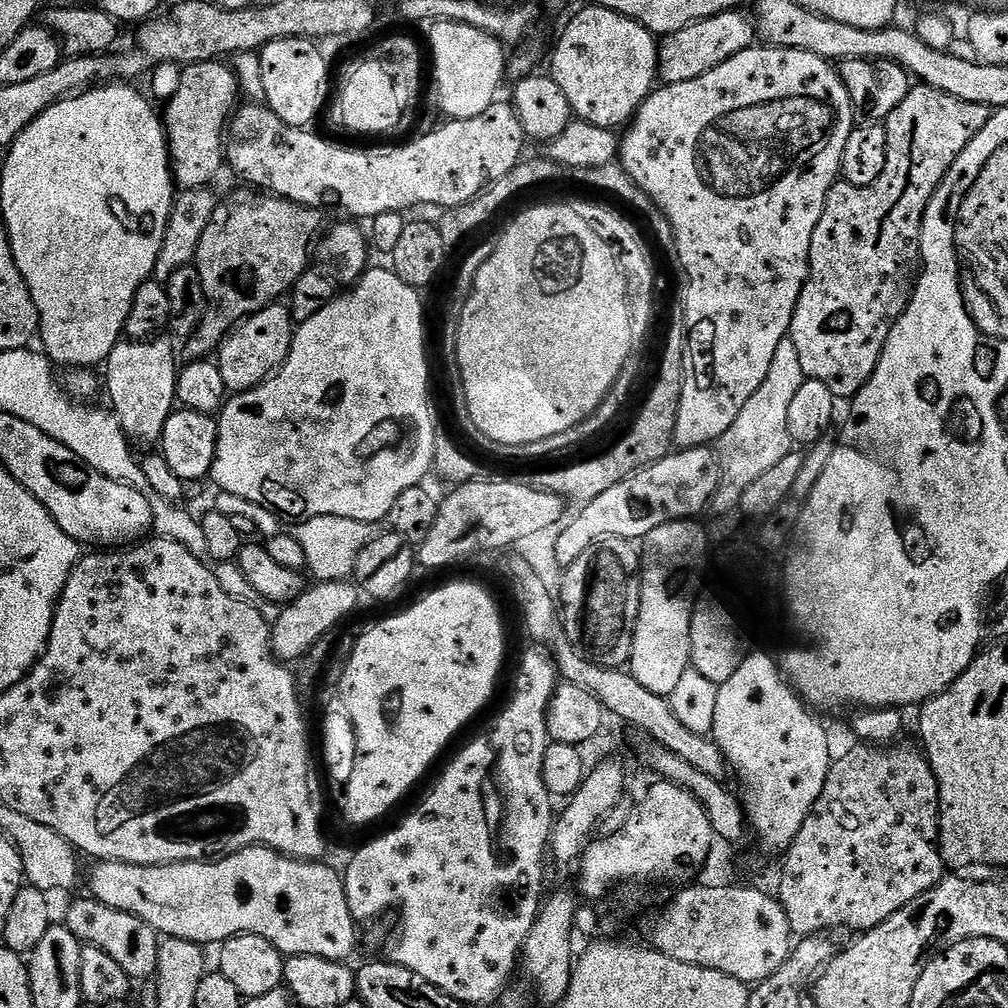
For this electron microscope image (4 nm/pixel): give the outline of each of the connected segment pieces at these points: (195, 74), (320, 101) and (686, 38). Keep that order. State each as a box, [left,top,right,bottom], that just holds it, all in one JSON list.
[[162,59,240,189],[259,37,328,128],[659,11,758,84]]

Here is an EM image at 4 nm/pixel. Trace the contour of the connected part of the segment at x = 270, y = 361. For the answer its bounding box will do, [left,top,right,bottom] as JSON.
[218,302,294,394]

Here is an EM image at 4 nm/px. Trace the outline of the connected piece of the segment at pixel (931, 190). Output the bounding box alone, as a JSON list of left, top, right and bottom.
[790,83,989,401]

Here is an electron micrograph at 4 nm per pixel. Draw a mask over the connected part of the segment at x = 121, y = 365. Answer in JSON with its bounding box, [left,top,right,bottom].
[106,334,178,445]

